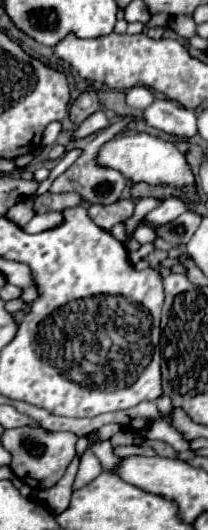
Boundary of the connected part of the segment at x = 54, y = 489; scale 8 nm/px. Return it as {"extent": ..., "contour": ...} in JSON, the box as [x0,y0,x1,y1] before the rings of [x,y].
{"extent":[37,458,79,514],"contour":[[[75,458],[69,468],[65,470],[63,478],[53,484],[51,488],[45,488],[45,490],[39,490],[37,492],[37,500],[43,502],[53,514],[61,514],[67,506],[69,506],[69,500],[71,500],[71,488],[73,488],[73,480],[75,480],[75,474],[77,474],[77,468],[79,468],[79,458]]]}

